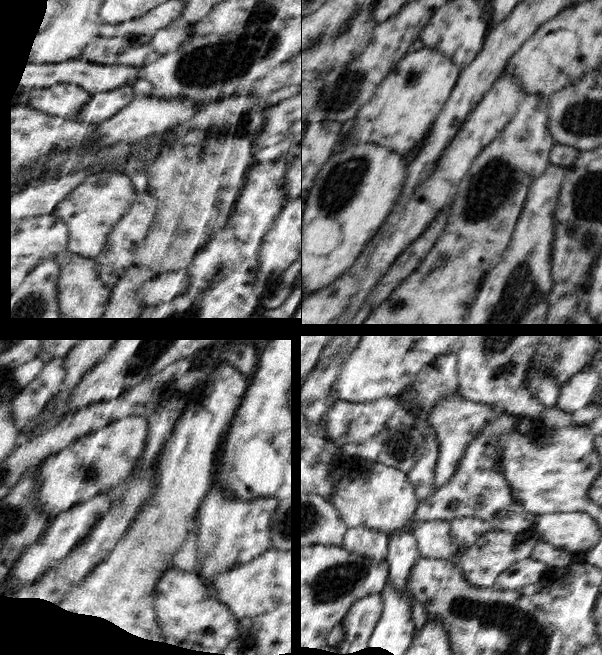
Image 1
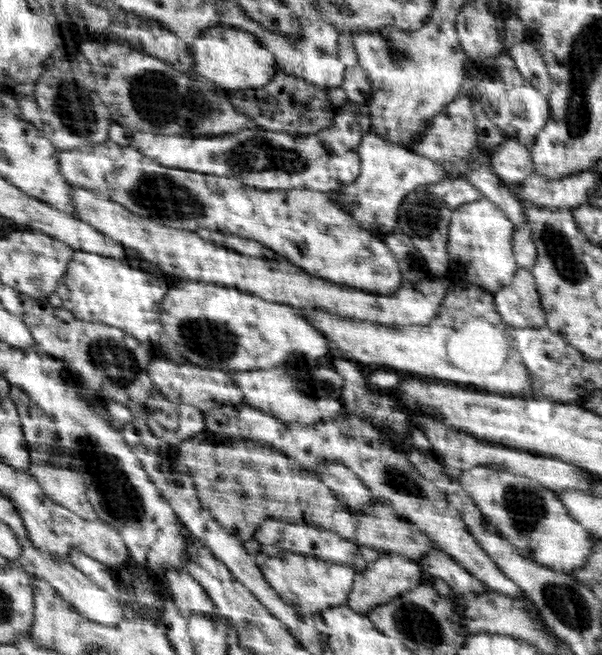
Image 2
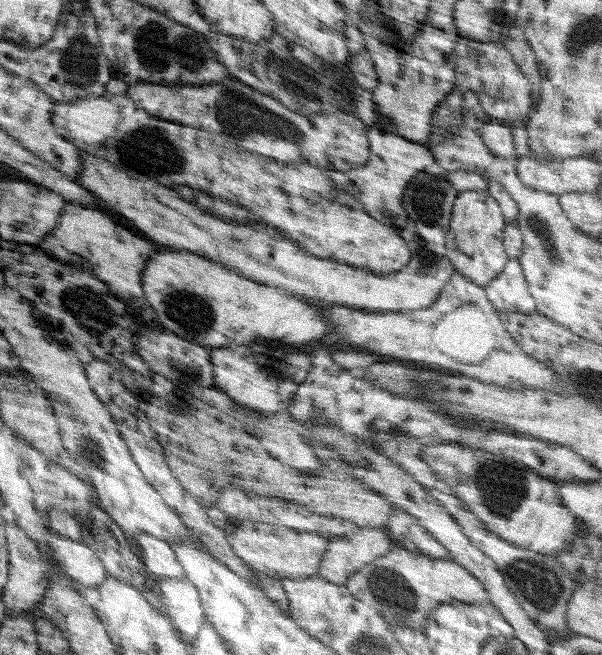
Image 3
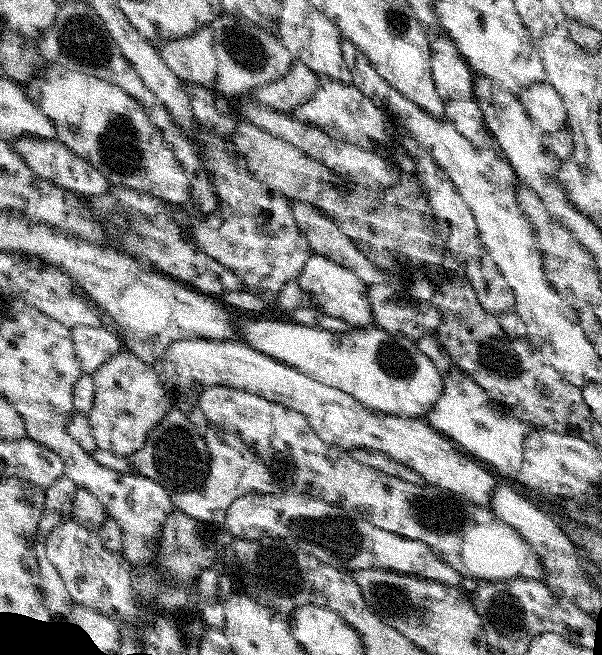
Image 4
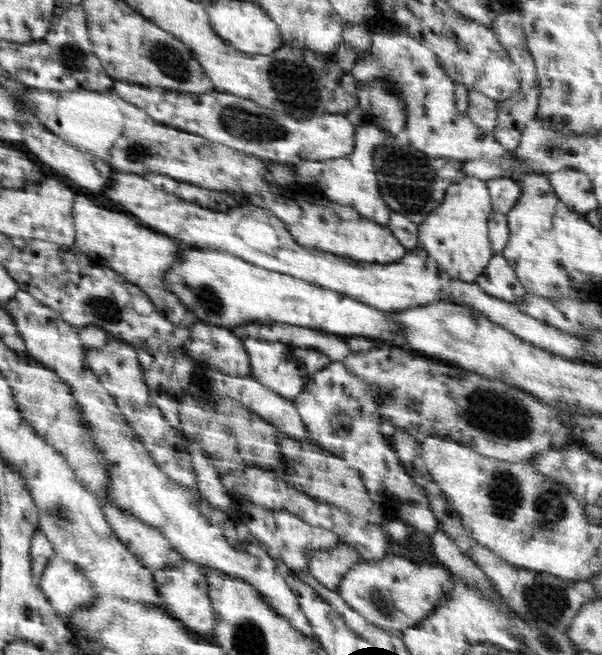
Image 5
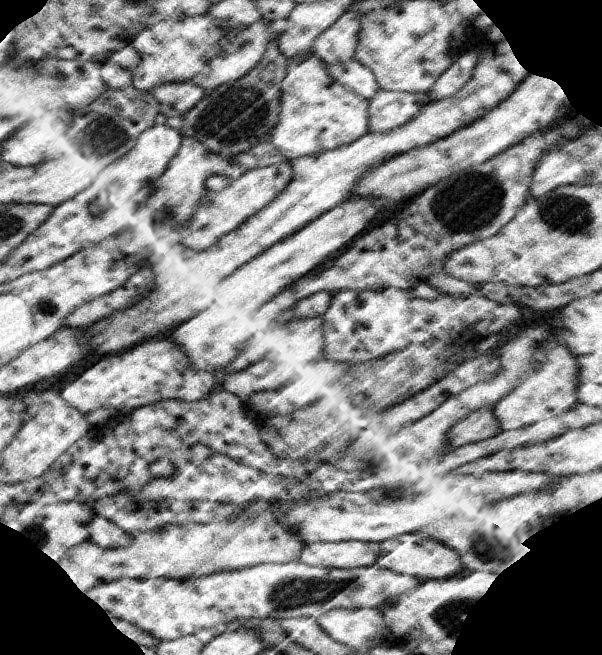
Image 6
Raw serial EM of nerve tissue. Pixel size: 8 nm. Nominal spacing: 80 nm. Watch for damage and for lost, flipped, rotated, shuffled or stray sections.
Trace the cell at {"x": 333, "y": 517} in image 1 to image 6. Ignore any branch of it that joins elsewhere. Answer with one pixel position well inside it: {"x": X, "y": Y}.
{"x": 388, "y": 109}

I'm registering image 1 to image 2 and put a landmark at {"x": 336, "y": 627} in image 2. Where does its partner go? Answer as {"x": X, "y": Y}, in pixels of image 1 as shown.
{"x": 45, "y": 228}

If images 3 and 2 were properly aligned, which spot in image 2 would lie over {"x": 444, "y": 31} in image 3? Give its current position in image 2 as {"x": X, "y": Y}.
{"x": 445, "y": 41}

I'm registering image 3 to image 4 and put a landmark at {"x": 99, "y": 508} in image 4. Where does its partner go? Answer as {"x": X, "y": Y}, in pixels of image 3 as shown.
{"x": 485, "y": 135}

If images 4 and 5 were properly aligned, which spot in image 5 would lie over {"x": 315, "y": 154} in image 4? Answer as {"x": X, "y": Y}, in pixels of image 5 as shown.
{"x": 307, "y": 500}

